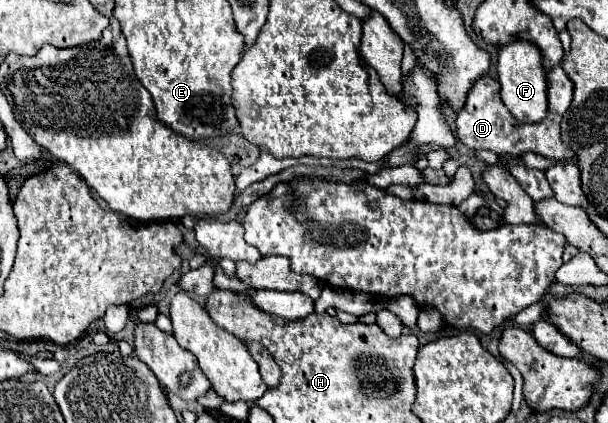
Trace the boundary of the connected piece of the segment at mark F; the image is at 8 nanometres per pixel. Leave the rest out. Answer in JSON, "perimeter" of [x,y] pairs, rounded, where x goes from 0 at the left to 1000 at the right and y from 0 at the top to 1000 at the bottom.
{"perimeter":[[[844,97],[827,106],[817,139],[817,191],[824,201],[824,234],[850,291],[883,291],[900,272],[900,191],[890,154],[890,121],[867,97]]]}

